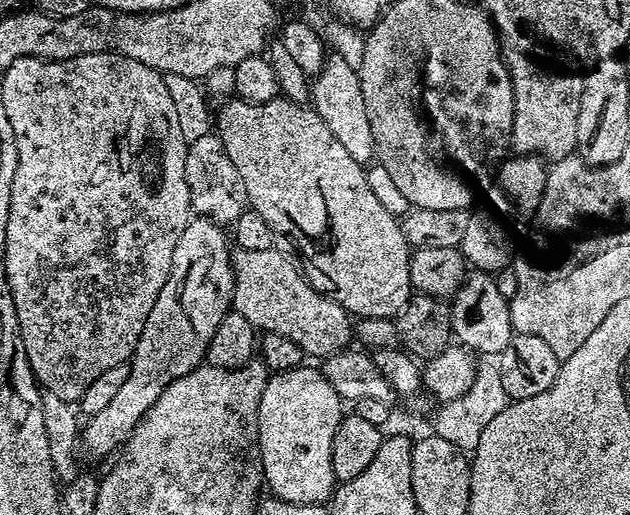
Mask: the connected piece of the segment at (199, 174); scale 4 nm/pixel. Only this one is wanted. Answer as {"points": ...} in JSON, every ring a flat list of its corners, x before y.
{"points":[[211,131,203,135,203,139,188,142,185,151,185,174,193,213,196,216,208,217,209,220,216,221,222,227,229,227,246,209,247,198,243,179,239,179,239,171,235,171,235,163,231,163,231,155,227,155,216,132]]}

